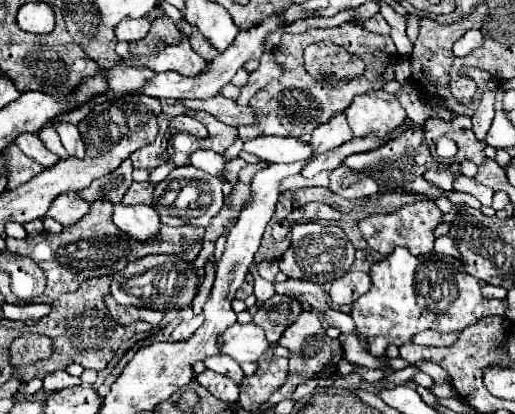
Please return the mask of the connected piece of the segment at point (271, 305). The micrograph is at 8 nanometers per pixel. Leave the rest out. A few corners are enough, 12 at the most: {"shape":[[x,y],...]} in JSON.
{"shape":[[272,295],[252,321],[276,345],[302,307],[288,295]]}

